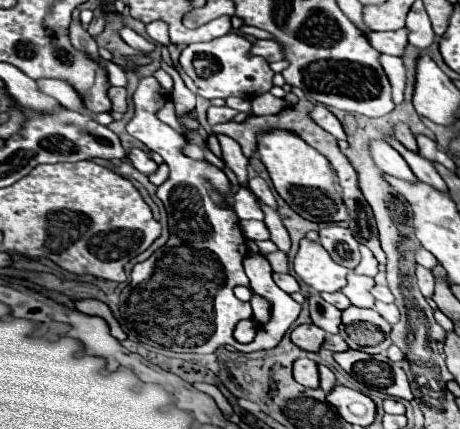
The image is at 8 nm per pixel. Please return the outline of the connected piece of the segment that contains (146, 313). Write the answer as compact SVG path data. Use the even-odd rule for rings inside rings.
M154 76L140 78L138 90L134 92L136 114L128 122L128 134L138 138L148 150L158 152L170 168L168 180L156 190L156 196L168 212L170 238L146 262L134 266L130 284L120 292L120 316L128 336L136 336L142 344L172 352L208 354L216 352L218 346L234 346L232 332L238 320L252 318L250 302L240 302L232 292L238 284L250 284L242 268L246 238L242 236L234 210L228 204L212 204L204 186L210 182L218 190L230 192L226 174L210 162L184 156L180 148L186 144L186 138L156 118L156 110L166 102L164 96L158 96L158 90L160 84Z

